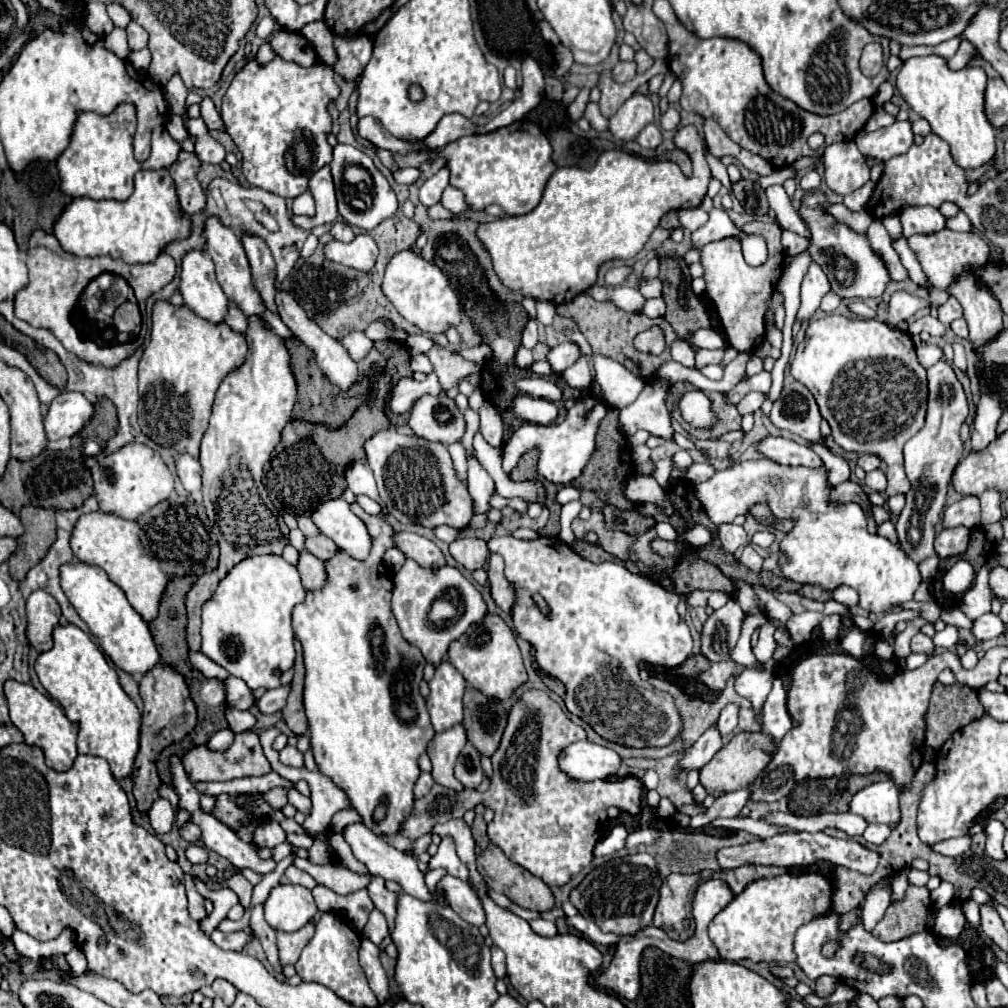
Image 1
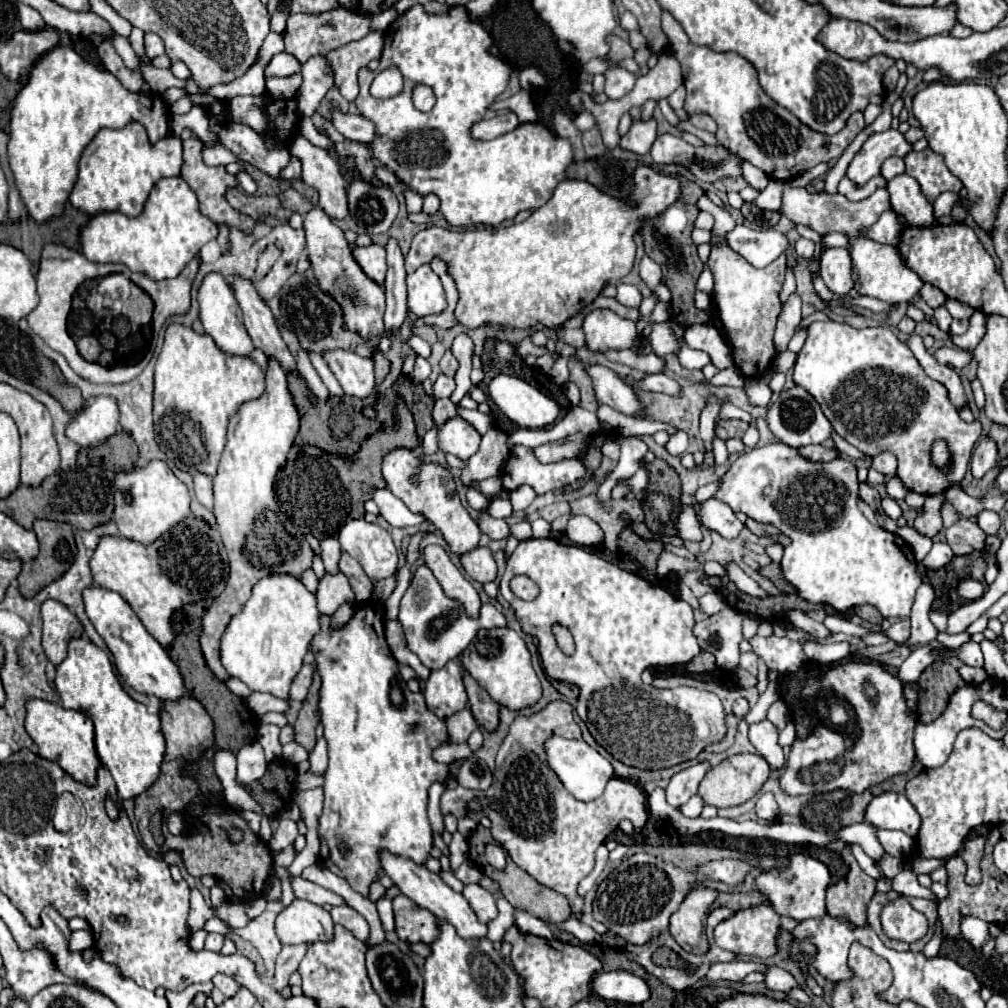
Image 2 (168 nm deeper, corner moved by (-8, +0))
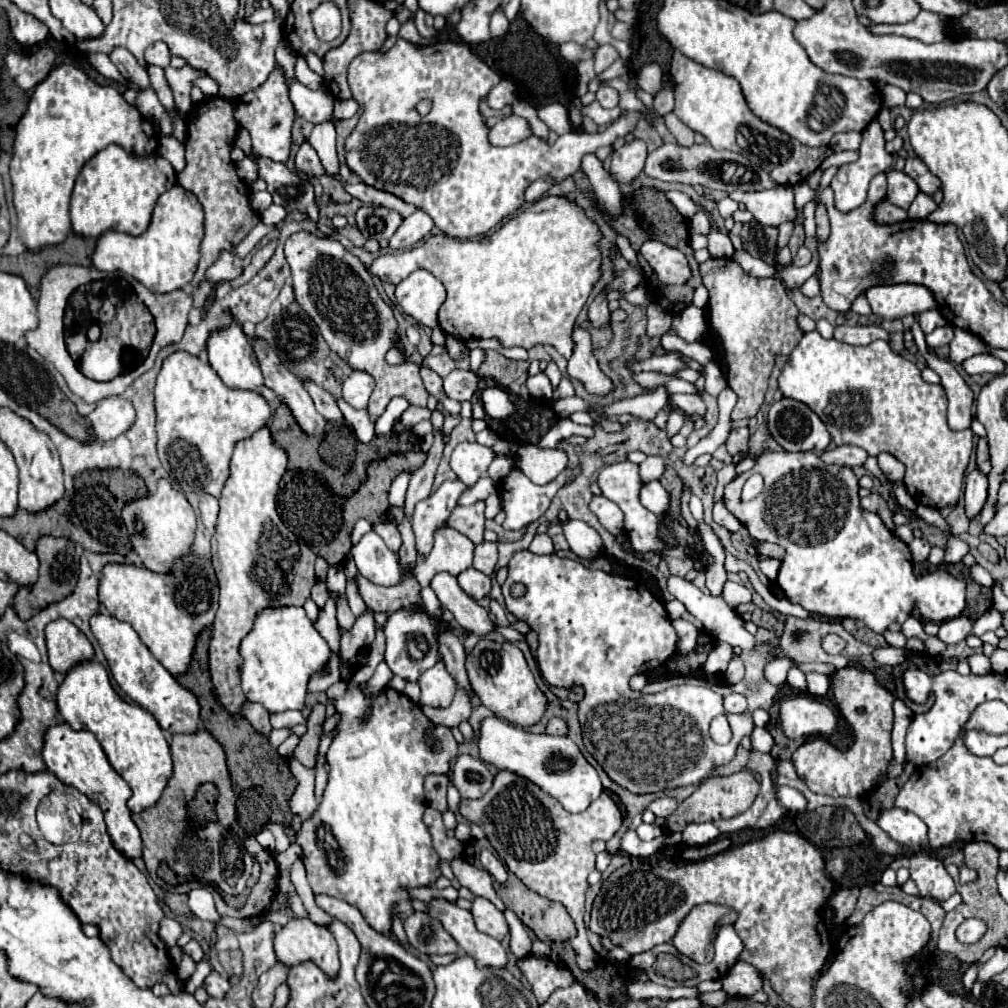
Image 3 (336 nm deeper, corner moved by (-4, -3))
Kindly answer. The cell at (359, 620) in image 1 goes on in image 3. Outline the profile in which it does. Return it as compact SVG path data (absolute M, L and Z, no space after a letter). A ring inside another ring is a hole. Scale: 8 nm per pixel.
M340 681L334 683L326 691L326 695L334 703L334 709L340 715L340 719L334 727L336 735L326 753L330 773L322 803L298 833L298 845L302 847L302 861L314 893L328 893L332 897L344 899L346 903L362 911L364 919L370 923L372 929L386 933L390 931L392 915L404 919L412 913L406 889L430 885L436 881L436 873L440 875L438 867L440 858L433 849L432 837L426 825L422 823L422 813L426 807L424 779L430 773L448 773L450 761L458 757L458 743L454 741L452 731L448 727L432 723L414 701L410 701L406 695L390 687L384 687L380 693L370 695L366 693L366 683L360 683L358 687L350 689L350 681ZM430 729L432 739L438 743L438 749L432 749L432 743L426 739L426 731ZM320 825L330 827L344 853L344 871L340 873L334 871L328 859L322 855L322 845L318 843L316 837ZM344 883L352 885L350 891L344 889Z

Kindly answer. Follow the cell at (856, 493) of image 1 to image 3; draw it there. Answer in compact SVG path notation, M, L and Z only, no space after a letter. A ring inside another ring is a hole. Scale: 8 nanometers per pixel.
M870 493L868 497L862 497L862 499L860 499L860 503L862 503L862 509L872 511L872 513L878 513L878 515L880 515L880 519L884 521L884 525L886 525L890 531L894 531L892 513L890 513L890 509L888 509L888 503L886 503L880 495Z

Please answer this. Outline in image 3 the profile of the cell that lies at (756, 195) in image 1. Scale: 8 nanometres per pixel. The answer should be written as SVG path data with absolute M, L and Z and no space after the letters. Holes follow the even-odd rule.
M756 221L744 223L742 233L740 233L744 251L748 251L752 257L758 257L772 265L776 265L776 255L772 255L774 247L776 247L776 235L778 235L776 227L758 225Z

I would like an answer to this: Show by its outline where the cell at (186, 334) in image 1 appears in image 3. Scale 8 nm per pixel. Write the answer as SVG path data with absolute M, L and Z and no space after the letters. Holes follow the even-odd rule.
M174 351L170 353L156 379L156 433L158 433L158 457L168 471L170 479L176 481L176 485L182 491L206 491L214 497L220 495L224 481L228 477L228 463L234 451L236 441L250 437L256 429L260 429L272 415L272 407L268 401L256 393L256 391L246 391L246 389L230 389L228 385L222 385L222 379L210 363L200 361L188 351Z

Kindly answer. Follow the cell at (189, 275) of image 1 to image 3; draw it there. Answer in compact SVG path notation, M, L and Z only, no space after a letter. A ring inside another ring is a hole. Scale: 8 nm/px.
M234 319L228 327L210 333L206 349L208 363L228 387L258 389L262 385L262 371L252 345Z

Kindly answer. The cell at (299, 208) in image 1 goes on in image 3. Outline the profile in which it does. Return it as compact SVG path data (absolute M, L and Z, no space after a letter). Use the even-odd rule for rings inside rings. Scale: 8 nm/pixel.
M298 231L286 241L286 259L292 269L294 295L300 307L316 321L322 337L342 359L346 359L352 369L366 371L374 377L376 387L370 395L368 411L372 419L378 419L386 409L388 401L396 395L404 395L412 405L426 405L428 391L422 385L418 375L418 365L388 365L384 355L392 347L394 333L398 331L392 309L382 301L380 293L374 287L372 275L364 263L350 253L348 267L348 249L332 237L318 237L308 231Z

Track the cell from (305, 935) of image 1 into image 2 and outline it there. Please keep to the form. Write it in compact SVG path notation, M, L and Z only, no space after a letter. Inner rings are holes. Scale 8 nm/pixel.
M282 946L282 952L278 954L276 960L276 972L274 972L274 982L272 988L282 992L288 986L288 978L290 974L294 974L298 970L300 960L304 958L308 946Z

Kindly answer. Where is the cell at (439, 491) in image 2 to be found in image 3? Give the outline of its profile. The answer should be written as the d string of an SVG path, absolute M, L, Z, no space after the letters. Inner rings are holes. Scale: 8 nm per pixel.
M444 525L434 533L434 549L426 559L420 559L416 567L402 569L402 577L414 577L420 587L428 587L434 573L448 571L450 575L458 575L464 569L472 567L474 543L460 531Z

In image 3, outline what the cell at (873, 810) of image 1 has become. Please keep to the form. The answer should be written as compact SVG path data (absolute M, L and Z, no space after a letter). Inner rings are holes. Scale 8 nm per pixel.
M900 807L882 809L876 823L900 845L918 847L926 843L926 823L912 811Z

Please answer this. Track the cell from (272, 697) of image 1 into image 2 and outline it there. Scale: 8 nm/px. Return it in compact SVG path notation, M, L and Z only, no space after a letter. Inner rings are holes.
M304 664L298 676L292 682L290 688L290 700L304 700L308 694L308 688L312 684L312 674L316 672L316 664Z

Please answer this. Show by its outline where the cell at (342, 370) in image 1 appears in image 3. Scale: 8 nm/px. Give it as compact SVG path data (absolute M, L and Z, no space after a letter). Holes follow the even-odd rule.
M352 371L342 383L342 397L356 409L368 407L368 397L374 389L374 379L366 371Z

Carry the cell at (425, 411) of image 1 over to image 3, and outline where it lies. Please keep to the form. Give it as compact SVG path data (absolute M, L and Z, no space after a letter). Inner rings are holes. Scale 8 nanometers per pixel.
M462 441L452 451L450 467L466 485L474 485L486 473L494 457L496 453L492 447L484 447L476 441Z

